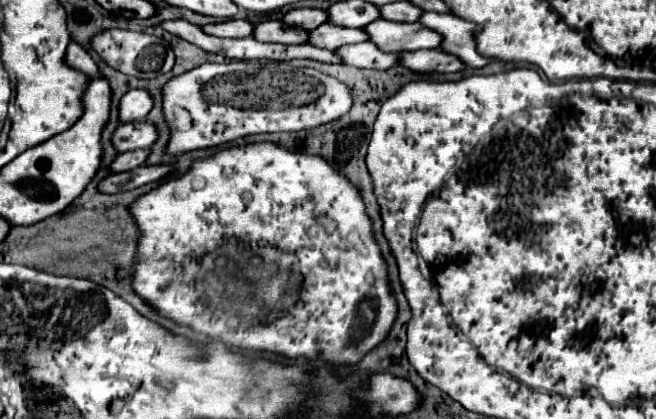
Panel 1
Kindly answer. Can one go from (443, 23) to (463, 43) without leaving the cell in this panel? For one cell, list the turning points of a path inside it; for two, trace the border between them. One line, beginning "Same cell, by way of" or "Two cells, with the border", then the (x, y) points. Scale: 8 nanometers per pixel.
Same cell, by way of (456, 33)

